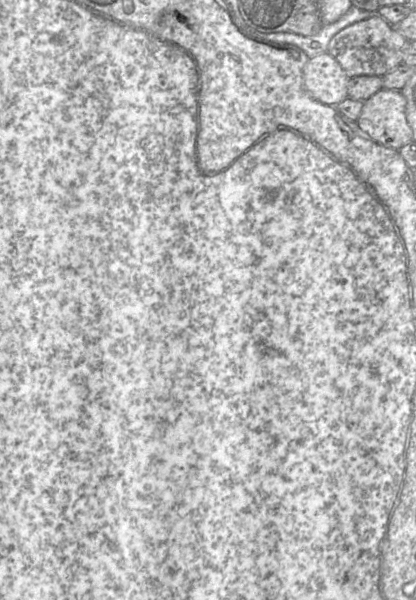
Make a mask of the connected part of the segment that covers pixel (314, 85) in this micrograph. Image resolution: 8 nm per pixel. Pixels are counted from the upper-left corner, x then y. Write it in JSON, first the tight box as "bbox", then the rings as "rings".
{"bbox":[303,52,349,106],"rings":[[[328,52],[309,58],[303,69],[303,86],[317,101],[337,106],[348,98],[349,77]]]}

